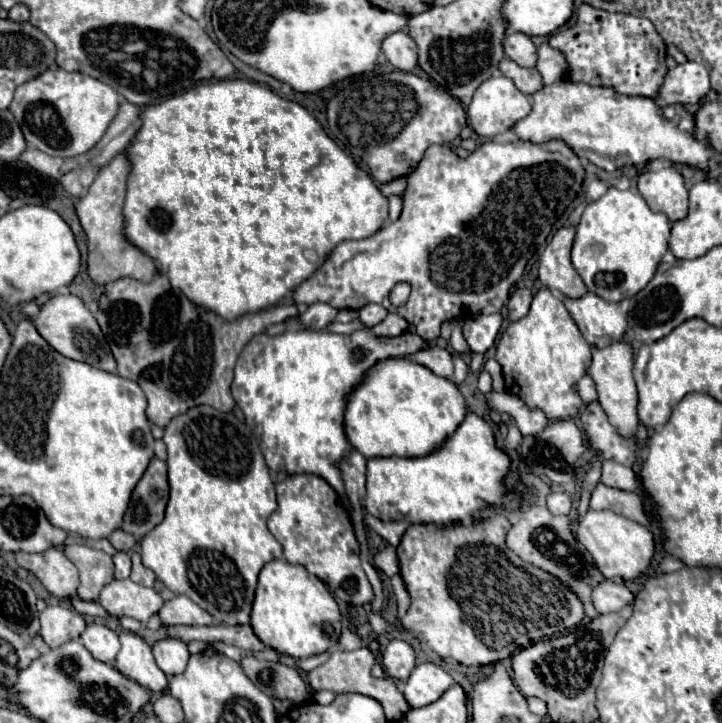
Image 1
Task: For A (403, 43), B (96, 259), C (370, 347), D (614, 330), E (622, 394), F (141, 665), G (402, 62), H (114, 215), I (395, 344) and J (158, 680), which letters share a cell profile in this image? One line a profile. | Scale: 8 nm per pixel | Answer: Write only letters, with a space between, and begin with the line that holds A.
A G
B H
C I
D
E
F J

